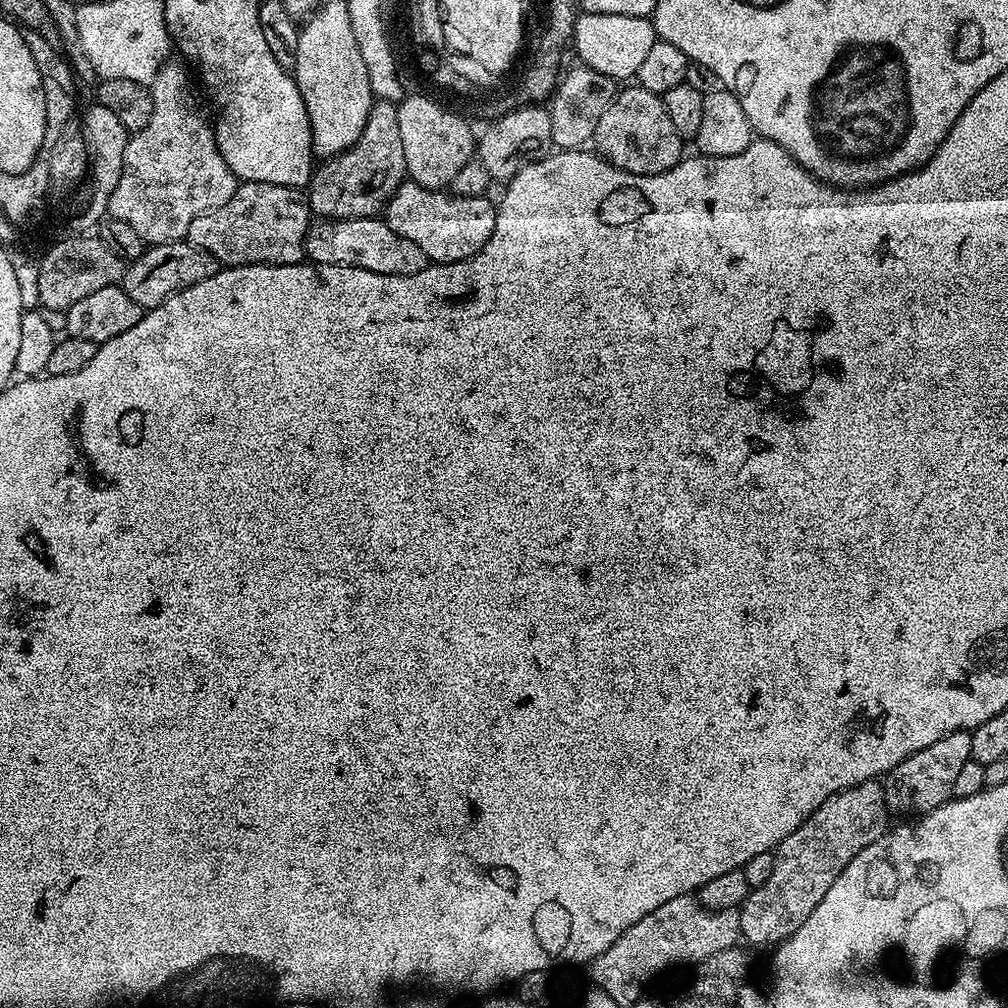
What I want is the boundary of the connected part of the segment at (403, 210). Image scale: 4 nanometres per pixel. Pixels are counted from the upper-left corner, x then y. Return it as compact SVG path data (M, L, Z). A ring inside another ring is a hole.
M405 179L398 190L384 205L382 219L402 238L410 238L428 256L429 261L437 264L453 264L470 258L486 246L494 234L497 205L488 201L487 195L480 197L458 197L444 190L423 188L414 181Z

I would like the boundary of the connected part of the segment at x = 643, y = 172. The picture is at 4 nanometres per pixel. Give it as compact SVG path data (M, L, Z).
M639 86L615 93L615 99L598 121L594 148L609 164L636 176L653 176L670 170L685 155L685 141L674 130L670 114L657 93Z

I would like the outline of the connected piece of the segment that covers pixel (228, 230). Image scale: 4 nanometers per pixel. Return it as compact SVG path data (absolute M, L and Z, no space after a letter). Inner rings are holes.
M246 180L237 183L226 206L218 206L218 210L210 210L194 218L188 227L186 239L188 243L209 252L224 266L296 266L305 259L304 238L309 223L308 198L301 189Z

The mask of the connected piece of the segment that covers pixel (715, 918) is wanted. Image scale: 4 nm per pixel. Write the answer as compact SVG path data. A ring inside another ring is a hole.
M691 895L679 896L670 898L670 902L662 902L658 910L650 910L642 922L634 922L610 950L591 961L590 969L596 979L593 981L610 996L613 1005L632 1006L645 995L644 987L659 972L675 964L699 966L719 952L733 951L741 940L739 911L707 912L699 899Z

